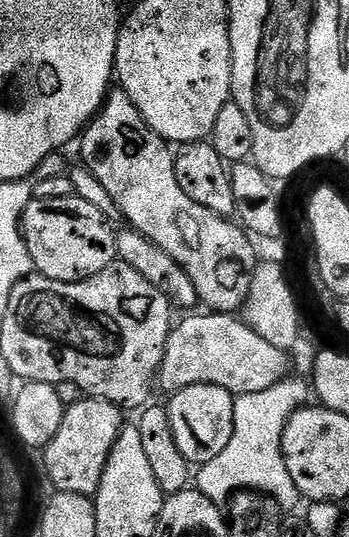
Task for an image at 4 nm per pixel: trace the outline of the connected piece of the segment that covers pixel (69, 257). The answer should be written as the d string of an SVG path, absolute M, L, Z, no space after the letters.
M80 197L35 199L24 209L20 228L24 232L24 243L30 252L35 273L44 278L59 282L81 282L93 278L117 261L117 231L112 230L113 223Z

